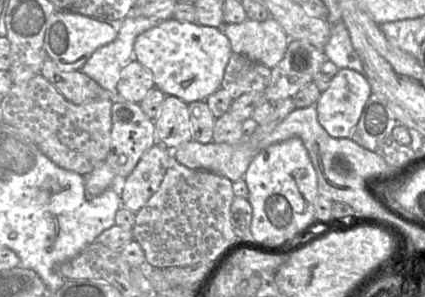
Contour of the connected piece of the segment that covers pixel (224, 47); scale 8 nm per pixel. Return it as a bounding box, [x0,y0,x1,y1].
[134,20,232,104]

